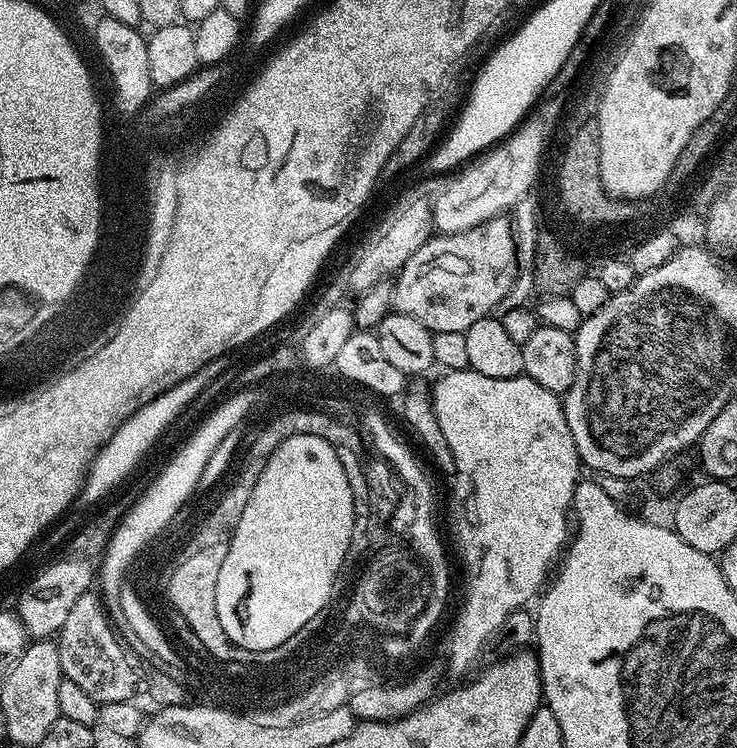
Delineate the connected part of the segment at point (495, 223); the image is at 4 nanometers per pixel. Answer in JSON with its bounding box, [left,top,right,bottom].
[392,215,516,333]

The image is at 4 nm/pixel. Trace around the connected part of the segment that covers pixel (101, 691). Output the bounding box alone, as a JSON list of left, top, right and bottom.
[58,590,145,705]

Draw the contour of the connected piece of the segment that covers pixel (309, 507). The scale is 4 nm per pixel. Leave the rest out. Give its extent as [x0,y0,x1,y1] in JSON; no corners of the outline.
[216,434,356,651]

